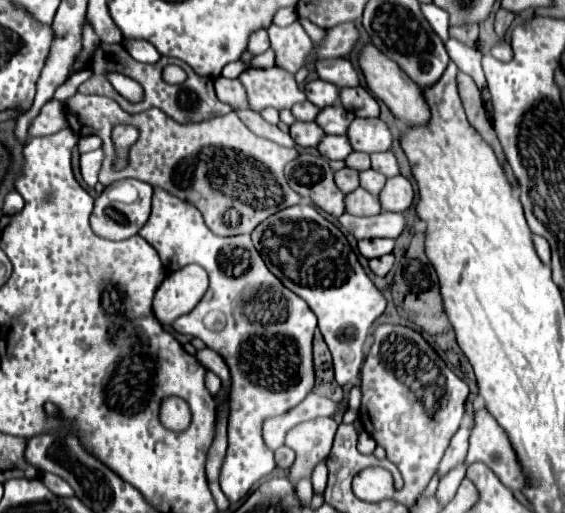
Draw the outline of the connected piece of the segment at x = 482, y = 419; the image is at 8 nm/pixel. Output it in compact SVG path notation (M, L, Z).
M479 408L475 412L475 426L471 430L469 454L465 462L473 464L479 460L485 462L507 488L523 490L525 476L515 458L511 442L505 430L493 420L493 416L485 408Z

